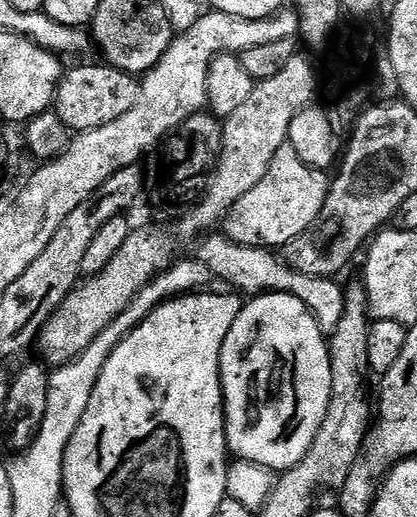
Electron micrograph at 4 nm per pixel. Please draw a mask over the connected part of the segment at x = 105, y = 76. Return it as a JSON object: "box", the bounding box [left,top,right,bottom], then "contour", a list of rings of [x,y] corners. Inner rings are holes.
{"box":[55,65,141,132],"contour":[[[110,65],[102,66],[77,67],[74,71],[64,72],[57,87],[55,114],[70,132],[98,131],[103,125],[123,117],[123,113],[127,113],[139,97],[141,85],[134,76]]]}

